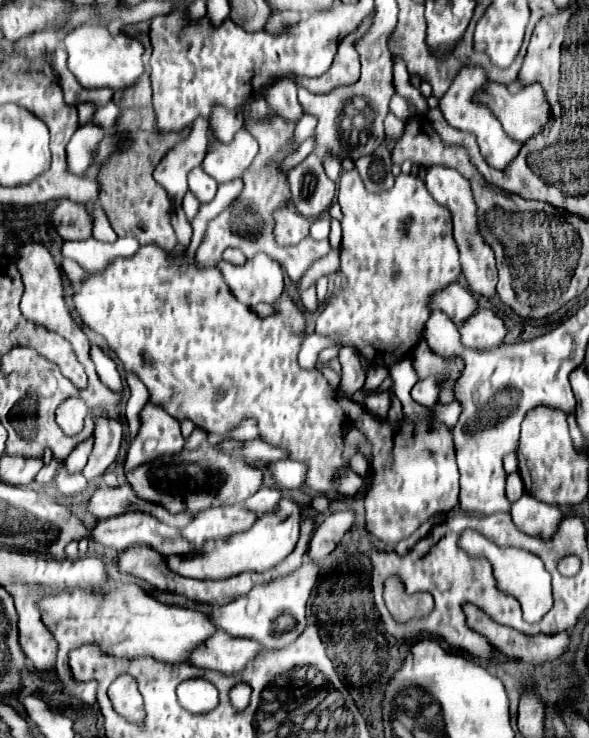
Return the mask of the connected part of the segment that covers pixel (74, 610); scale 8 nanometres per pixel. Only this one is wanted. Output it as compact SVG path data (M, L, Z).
M136 583L116 585L108 595L96 595L94 591L64 591L64 595L44 599L44 603L40 603L40 613L60 645L56 669L64 669L68 651L84 643L96 643L116 657L150 655L164 663L184 663L200 643L218 631L208 613L160 603Z

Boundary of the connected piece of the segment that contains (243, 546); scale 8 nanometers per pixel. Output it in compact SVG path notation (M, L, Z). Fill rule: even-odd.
M282 497L278 507L274 511L260 513L248 531L236 533L228 539L208 541L196 553L196 557L172 555L172 557L168 557L168 565L172 571L176 571L184 577L194 577L194 579L228 579L242 571L264 573L264 571L276 567L282 559L286 559L292 553L292 549L296 547L298 531L300 531L300 515L302 515L302 509L294 501Z

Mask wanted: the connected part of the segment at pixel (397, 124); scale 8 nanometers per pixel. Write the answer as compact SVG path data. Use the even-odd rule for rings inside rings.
M392 113L386 117L386 127L384 127L384 131L386 131L386 139L388 141L396 141L396 137L400 137L402 135L402 131L404 131L404 121L400 121L398 117L394 117Z

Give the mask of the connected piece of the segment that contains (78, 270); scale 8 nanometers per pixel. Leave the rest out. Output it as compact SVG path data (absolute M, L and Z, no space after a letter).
M64 259L64 261L62 261L62 269L64 269L66 277L68 277L72 283L80 283L85 276L80 265L72 259Z

